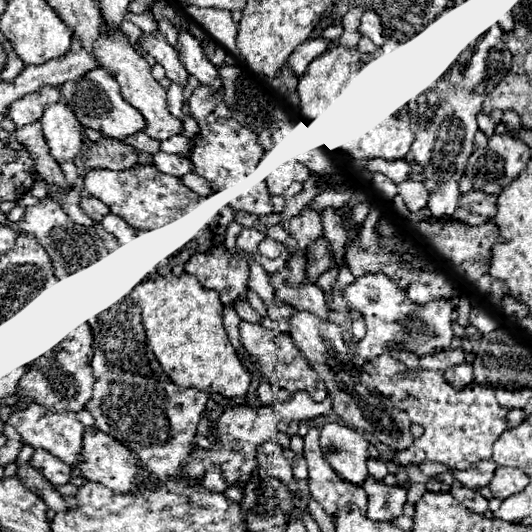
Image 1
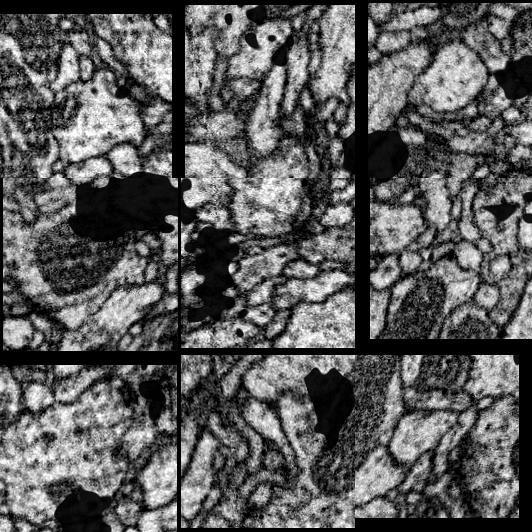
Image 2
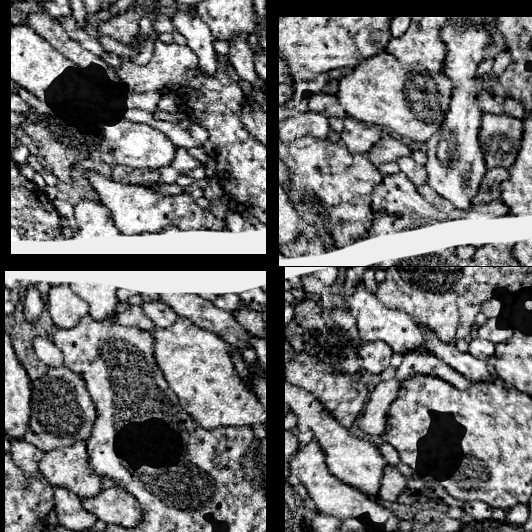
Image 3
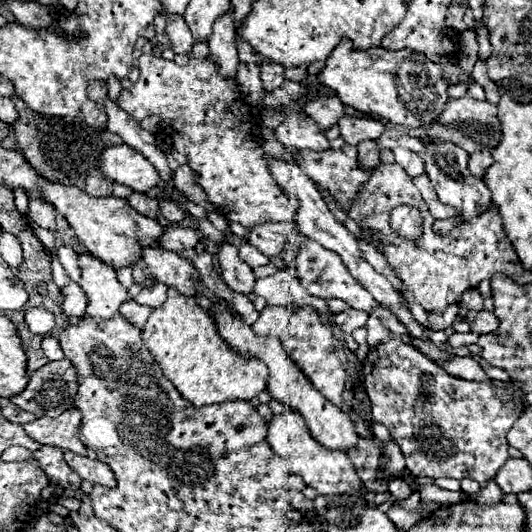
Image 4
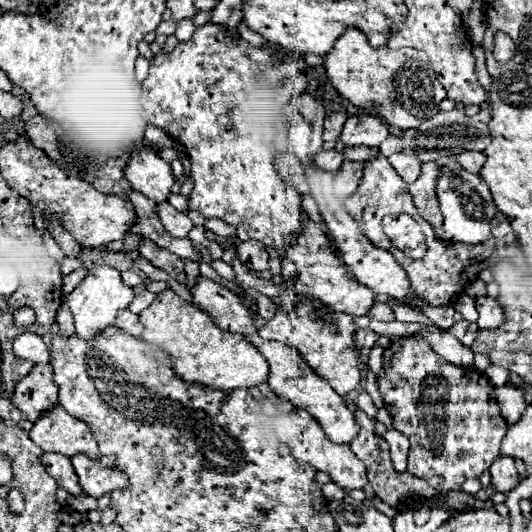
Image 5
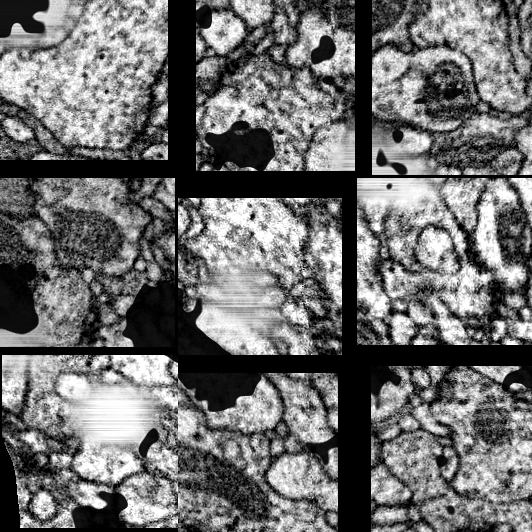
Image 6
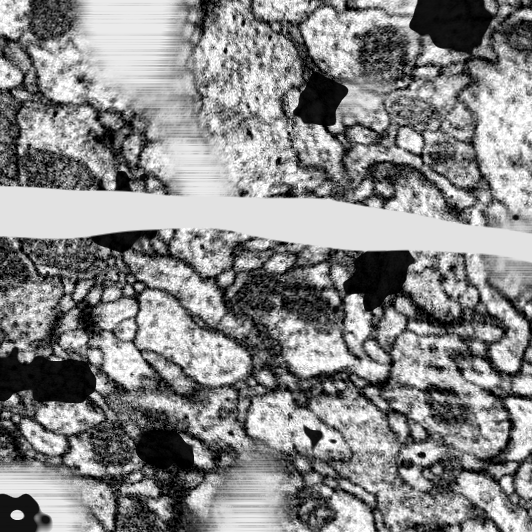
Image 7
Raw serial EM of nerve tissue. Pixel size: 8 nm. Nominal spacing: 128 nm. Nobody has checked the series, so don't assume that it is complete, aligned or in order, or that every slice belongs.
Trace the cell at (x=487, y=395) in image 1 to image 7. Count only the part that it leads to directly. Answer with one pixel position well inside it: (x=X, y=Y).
(x=463, y=417)

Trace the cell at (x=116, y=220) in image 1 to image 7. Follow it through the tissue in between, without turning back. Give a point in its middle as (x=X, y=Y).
(x=127, y=330)

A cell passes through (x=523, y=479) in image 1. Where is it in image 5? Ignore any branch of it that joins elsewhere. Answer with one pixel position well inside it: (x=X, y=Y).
(x=504, y=476)

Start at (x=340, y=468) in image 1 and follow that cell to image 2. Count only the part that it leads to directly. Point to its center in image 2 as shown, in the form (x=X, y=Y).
(x=161, y=479)

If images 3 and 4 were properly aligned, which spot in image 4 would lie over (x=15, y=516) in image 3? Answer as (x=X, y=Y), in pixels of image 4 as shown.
(x=2, y=478)

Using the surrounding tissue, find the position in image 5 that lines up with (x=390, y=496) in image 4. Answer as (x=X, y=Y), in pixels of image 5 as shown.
(x=398, y=503)

